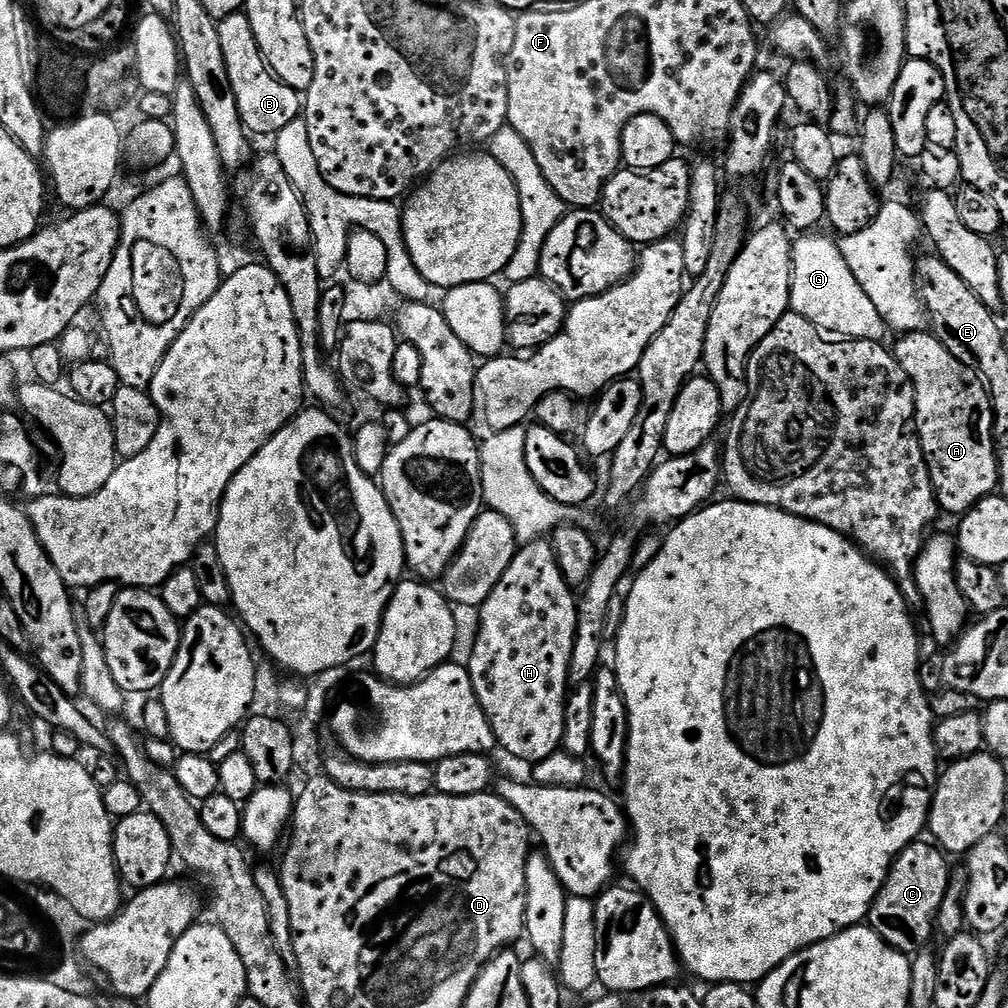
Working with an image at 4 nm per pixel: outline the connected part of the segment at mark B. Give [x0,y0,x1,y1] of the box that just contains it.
[218,11,301,137]

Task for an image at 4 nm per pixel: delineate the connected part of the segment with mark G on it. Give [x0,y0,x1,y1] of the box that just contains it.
[791,234,886,341]

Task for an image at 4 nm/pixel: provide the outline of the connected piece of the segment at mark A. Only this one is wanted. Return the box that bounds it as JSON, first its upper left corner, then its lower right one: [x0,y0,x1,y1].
[894,331,1000,514]

